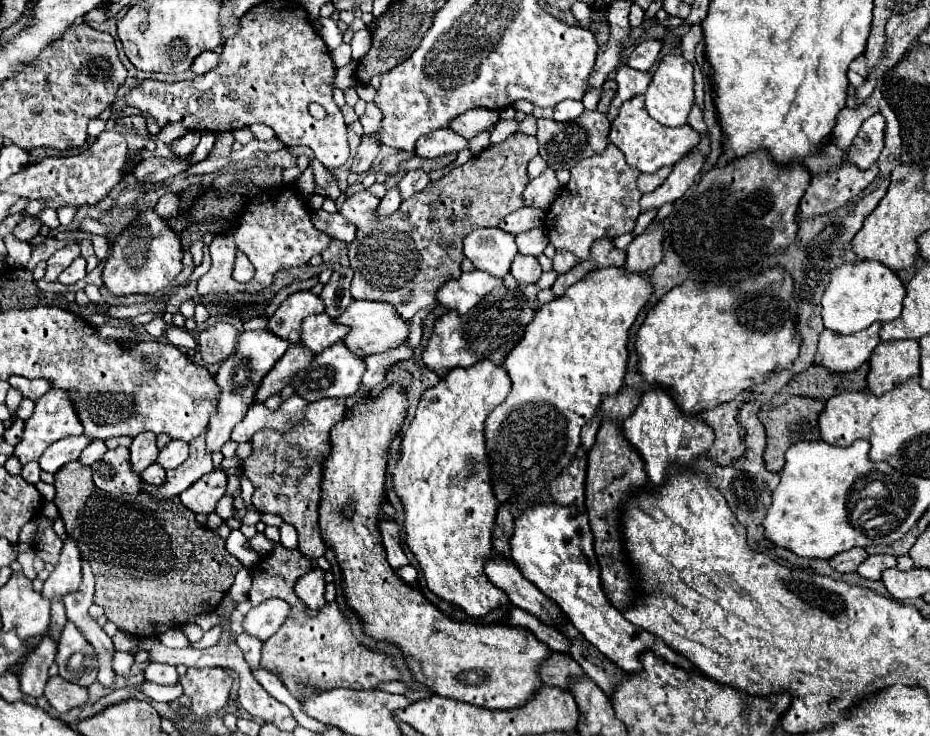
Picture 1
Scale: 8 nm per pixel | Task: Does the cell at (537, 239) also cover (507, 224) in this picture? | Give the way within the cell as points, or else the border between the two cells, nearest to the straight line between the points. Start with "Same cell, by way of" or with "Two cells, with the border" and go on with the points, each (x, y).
Two cells, with the border (515, 237), (517, 236), (517, 234), (525, 232), (525, 230), (531, 230), (531, 228), (544, 227)

